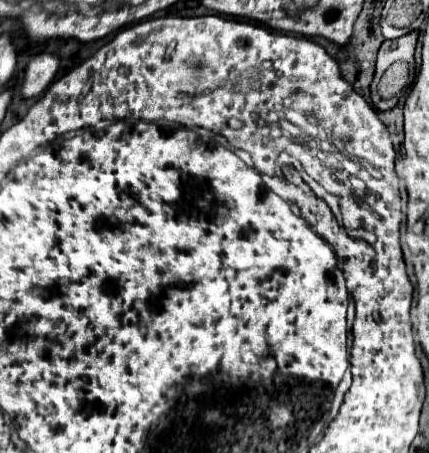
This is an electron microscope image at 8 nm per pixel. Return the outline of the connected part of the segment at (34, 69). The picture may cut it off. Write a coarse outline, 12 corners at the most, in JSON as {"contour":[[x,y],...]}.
{"contour":[[40,53],[26,67],[22,97],[42,95],[60,69],[60,55]]}

